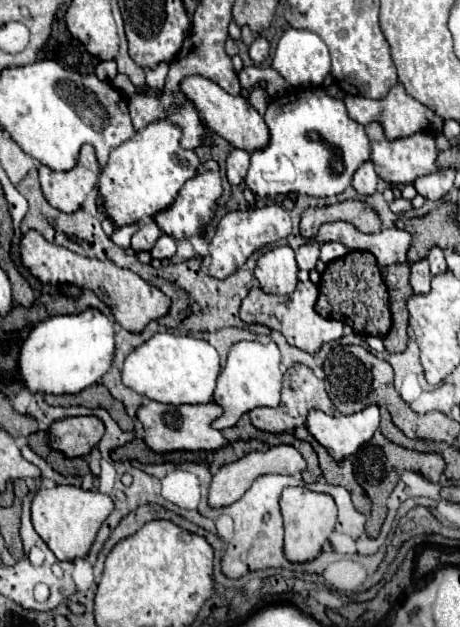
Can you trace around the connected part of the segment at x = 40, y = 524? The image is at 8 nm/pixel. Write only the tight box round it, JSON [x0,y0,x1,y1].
[32,486,114,560]

